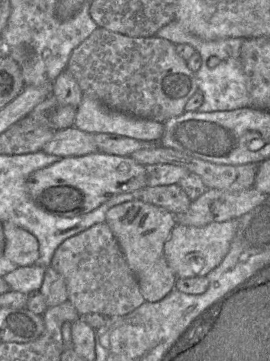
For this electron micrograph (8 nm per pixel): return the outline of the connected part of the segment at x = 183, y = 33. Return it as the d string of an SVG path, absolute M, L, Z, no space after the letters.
M172 21L162 27L154 37L169 40L174 44L191 45L200 54L202 63L195 74L198 82L198 91L202 93L204 100L196 112L225 112L253 107L250 94L247 90L245 74L240 62L241 46L245 39L226 38L204 40L186 30L176 21Z

